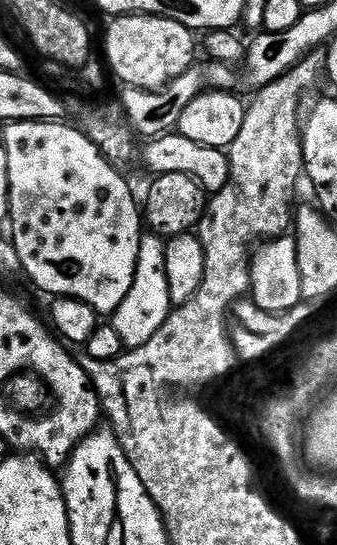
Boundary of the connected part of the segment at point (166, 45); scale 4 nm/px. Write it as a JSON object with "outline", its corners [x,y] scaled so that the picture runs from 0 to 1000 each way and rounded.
{"outline":[[[350,29],[320,39],[309,108],[320,123],[386,163],[463,169],[499,158],[579,117],[573,101],[591,81],[573,75],[576,53],[481,29]]]}

